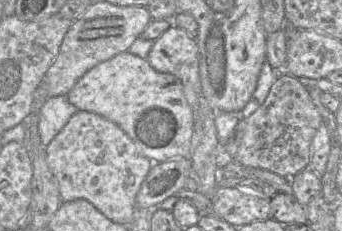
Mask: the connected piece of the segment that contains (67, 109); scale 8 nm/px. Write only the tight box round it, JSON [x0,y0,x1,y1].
[38,96,78,147]

